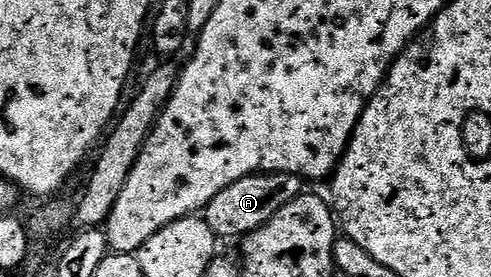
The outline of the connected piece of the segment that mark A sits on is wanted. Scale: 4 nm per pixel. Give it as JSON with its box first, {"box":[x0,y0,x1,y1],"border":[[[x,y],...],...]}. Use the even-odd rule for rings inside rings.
{"box":[202,174,305,240],"border":[[[251,174],[242,180],[234,180],[210,204],[206,204],[202,211],[202,217],[206,225],[216,233],[217,239],[237,238],[243,240],[253,234],[258,228],[265,226],[268,221],[278,213],[290,200],[294,200],[300,194],[305,193],[305,179],[297,174]]]}

